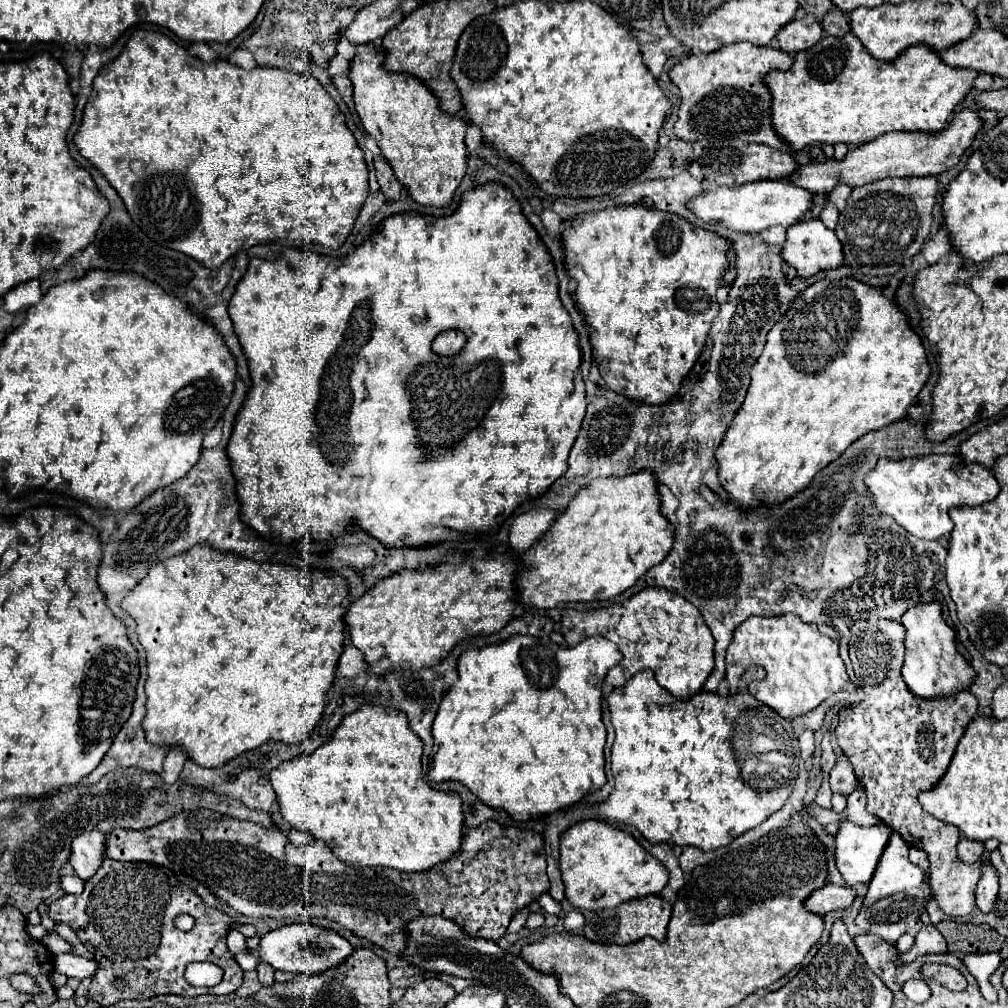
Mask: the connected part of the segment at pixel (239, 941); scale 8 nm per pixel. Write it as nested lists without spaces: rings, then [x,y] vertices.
[[[238,928],[230,930],[230,934],[228,934],[228,948],[232,950],[232,954],[240,954],[240,952],[246,950],[246,936]]]

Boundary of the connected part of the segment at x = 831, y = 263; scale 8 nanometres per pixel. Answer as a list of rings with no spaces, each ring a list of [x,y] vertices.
[[[810,218],[788,228],[782,258],[794,266],[802,278],[820,270],[838,268],[844,262],[840,240],[836,240],[834,230],[826,228],[820,218]]]

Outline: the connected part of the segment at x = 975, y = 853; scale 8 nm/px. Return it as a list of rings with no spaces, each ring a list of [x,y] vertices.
[[[960,838],[960,842],[958,842],[958,856],[960,856],[960,860],[964,864],[974,864],[976,860],[980,860],[982,852],[984,852],[984,844],[976,844],[972,840]]]

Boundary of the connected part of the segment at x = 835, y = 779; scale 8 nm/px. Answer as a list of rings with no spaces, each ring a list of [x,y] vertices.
[[[838,756],[832,772],[830,772],[830,788],[832,792],[840,792],[840,794],[850,794],[854,790],[854,782],[856,782],[856,776],[854,776],[854,770],[852,766],[848,764],[848,758],[846,756]]]

